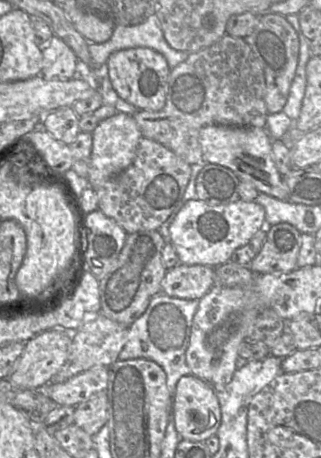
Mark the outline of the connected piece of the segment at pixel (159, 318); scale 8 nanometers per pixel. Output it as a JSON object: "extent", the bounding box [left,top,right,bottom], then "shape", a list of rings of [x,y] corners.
{"extent":[118,292,199,402],"shape":[[[160,292],[155,295],[145,312],[128,328],[128,340],[120,351],[118,360],[146,358],[158,363],[166,373],[166,384],[171,393],[171,402],[179,379],[191,374],[186,362],[193,317],[199,300],[174,298]]]}

